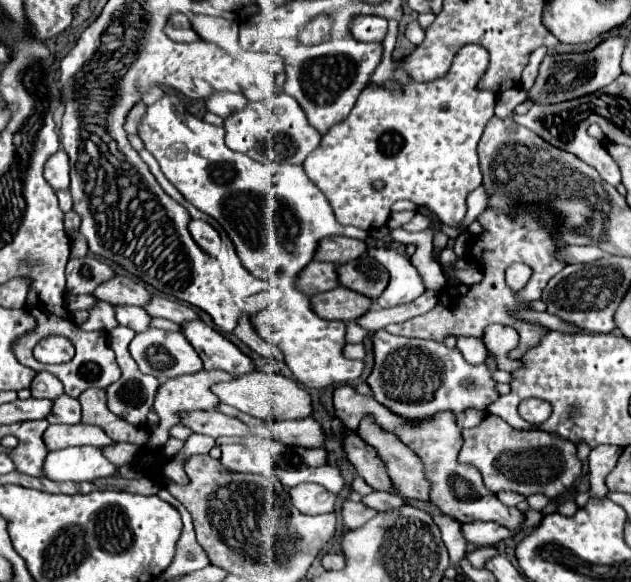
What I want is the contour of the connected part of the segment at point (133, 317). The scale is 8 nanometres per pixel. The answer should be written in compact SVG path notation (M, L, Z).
M115 306L115 318L121 326L129 326L135 332L147 330L151 320L143 308L117 308L117 306Z

